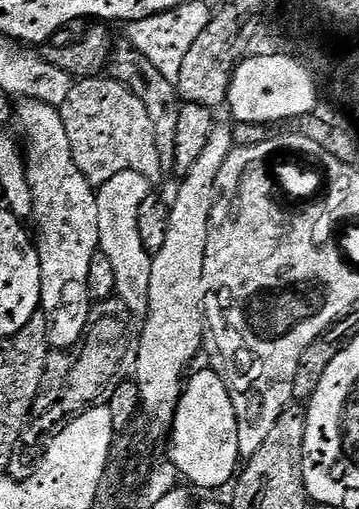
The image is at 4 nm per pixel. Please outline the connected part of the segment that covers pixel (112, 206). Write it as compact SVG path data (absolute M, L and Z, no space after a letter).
M134 170L114 174L110 182L96 188L99 251L104 252L114 266L116 296L128 307L133 317L140 316L139 318L147 317L148 314L153 253L148 252L146 246L142 246L142 238L138 234L138 210L149 194L150 181L142 174L136 174Z

